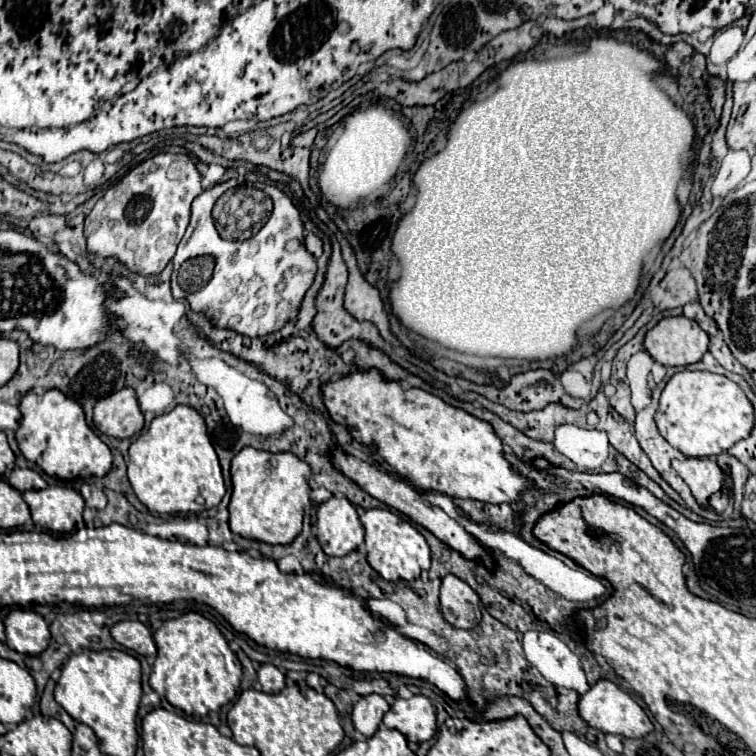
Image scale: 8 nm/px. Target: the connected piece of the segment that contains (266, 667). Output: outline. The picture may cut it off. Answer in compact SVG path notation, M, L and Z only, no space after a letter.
M262 664L258 670L258 682L264 692L276 694L284 688L284 674L272 664Z

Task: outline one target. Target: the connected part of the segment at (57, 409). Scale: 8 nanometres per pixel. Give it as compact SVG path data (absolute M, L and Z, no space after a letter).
M48 390L44 396L28 392L22 404L22 420L16 430L16 440L22 456L28 462L40 466L40 470L52 478L74 480L90 476L106 476L112 468L110 448L88 428L84 410L74 400L66 398L60 390Z

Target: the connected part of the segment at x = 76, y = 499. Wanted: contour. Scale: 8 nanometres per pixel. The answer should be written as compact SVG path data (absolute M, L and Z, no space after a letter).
M48 486L44 490L30 490L22 494L24 502L30 506L34 524L55 534L69 534L76 532L84 526L83 511L84 498L68 486Z

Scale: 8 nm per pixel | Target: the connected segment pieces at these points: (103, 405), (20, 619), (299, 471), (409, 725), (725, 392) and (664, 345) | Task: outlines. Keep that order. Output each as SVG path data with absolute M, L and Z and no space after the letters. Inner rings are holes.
M122 388L120 392L100 400L94 408L94 426L112 438L132 438L144 426L144 416L140 412L136 392L132 388Z
M12 610L6 620L6 644L26 656L42 654L50 644L50 630L44 618L30 610Z
M256 448L240 450L232 460L230 530L242 538L268 544L292 544L302 532L304 508L311 507L310 468L292 452L264 452Z
M412 696L408 700L396 698L394 704L390 706L390 710L384 716L384 724L388 728L394 728L400 734L404 734L408 742L426 742L426 740L430 740L436 734L436 714L434 714L434 706L430 704L430 700L426 696Z
M678 372L662 390L656 412L656 426L666 442L684 456L716 456L750 436L754 428L754 408L742 388L726 376L712 372Z
M686 316L660 320L644 340L646 352L664 366L688 366L708 352L708 334Z

